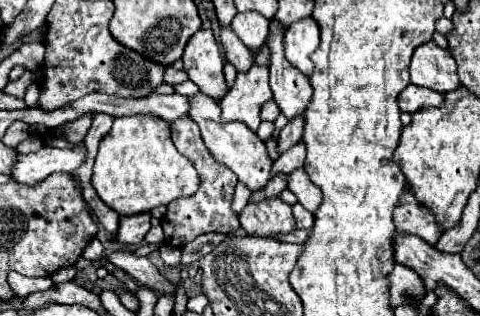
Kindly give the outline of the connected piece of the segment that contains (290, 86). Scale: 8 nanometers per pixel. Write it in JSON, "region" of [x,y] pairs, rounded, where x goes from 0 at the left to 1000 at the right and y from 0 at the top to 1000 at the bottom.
{"region":[[[560,66],[560,98],[565,98],[560,225],[565,225],[569,320],[598,377],[615,377],[635,358],[652,282],[635,237],[623,237],[623,225],[606,225],[606,212],[598,212],[598,187],[590,187],[590,92],[573,66]]]}

